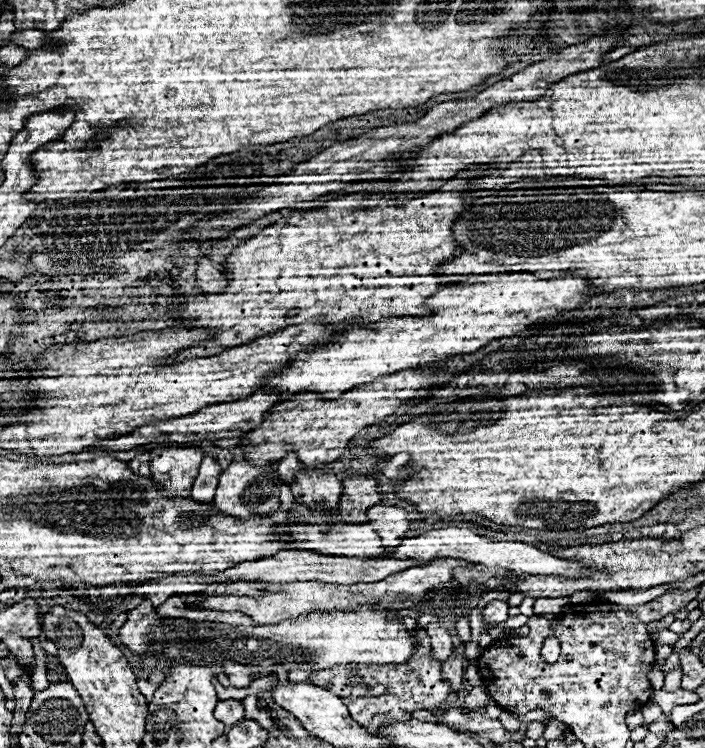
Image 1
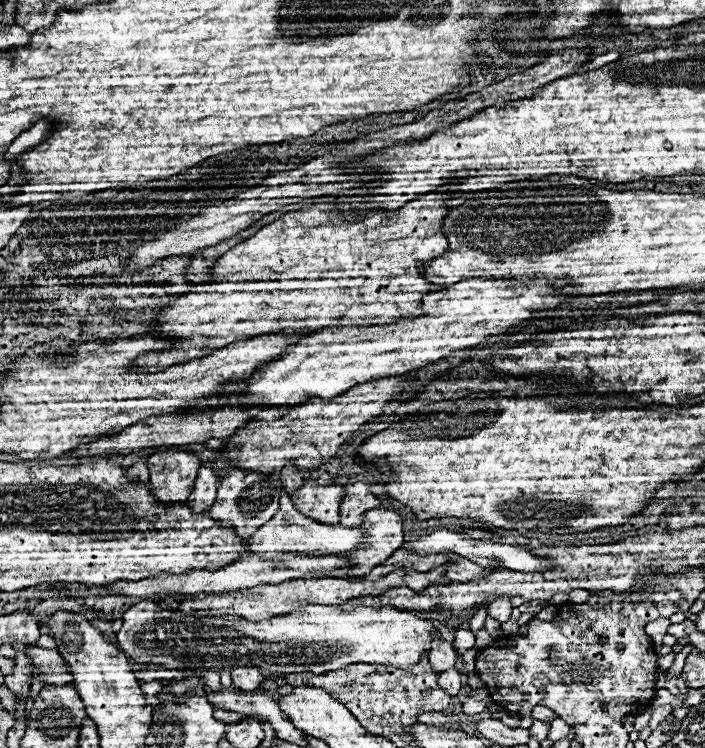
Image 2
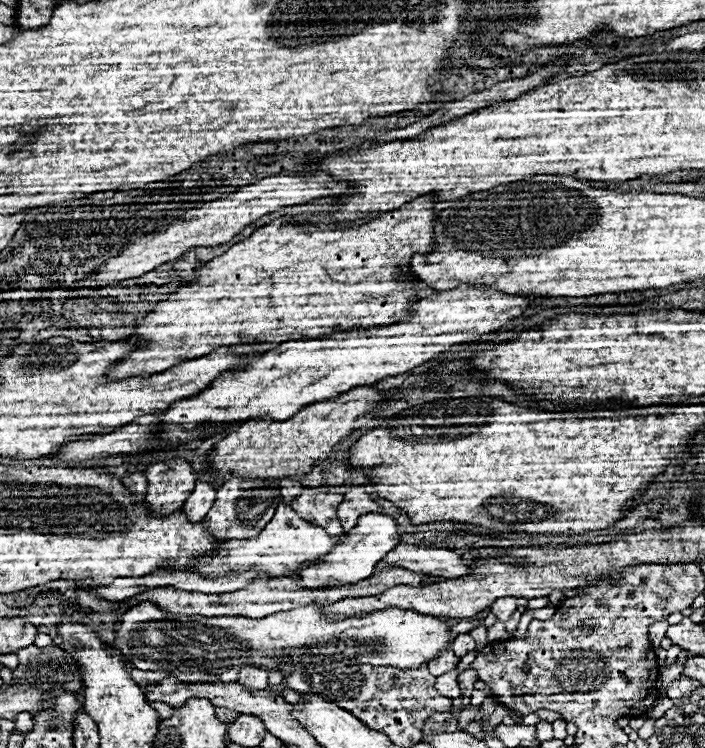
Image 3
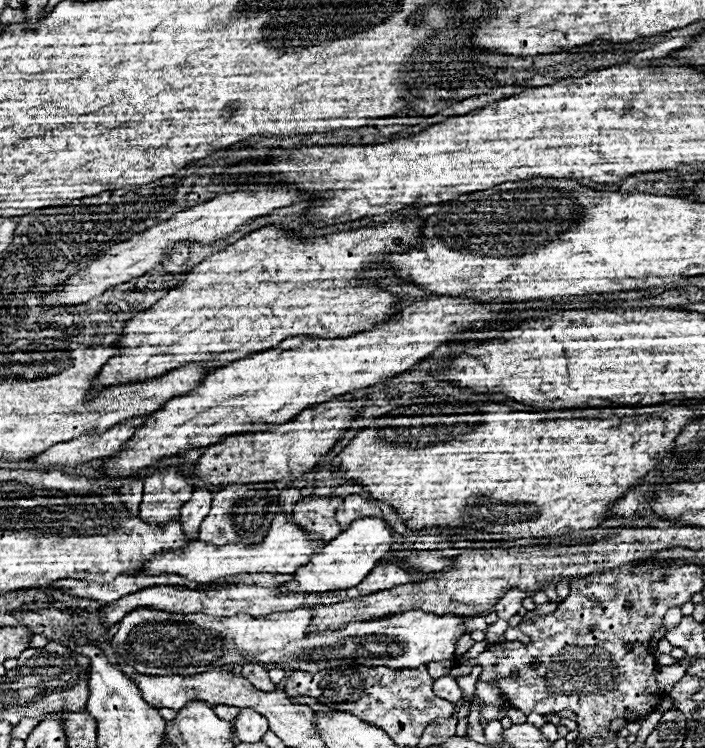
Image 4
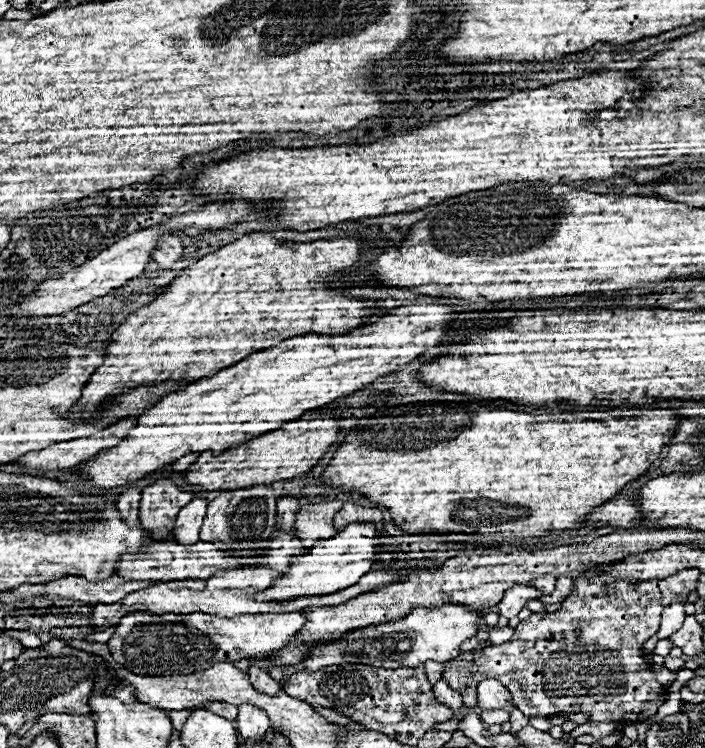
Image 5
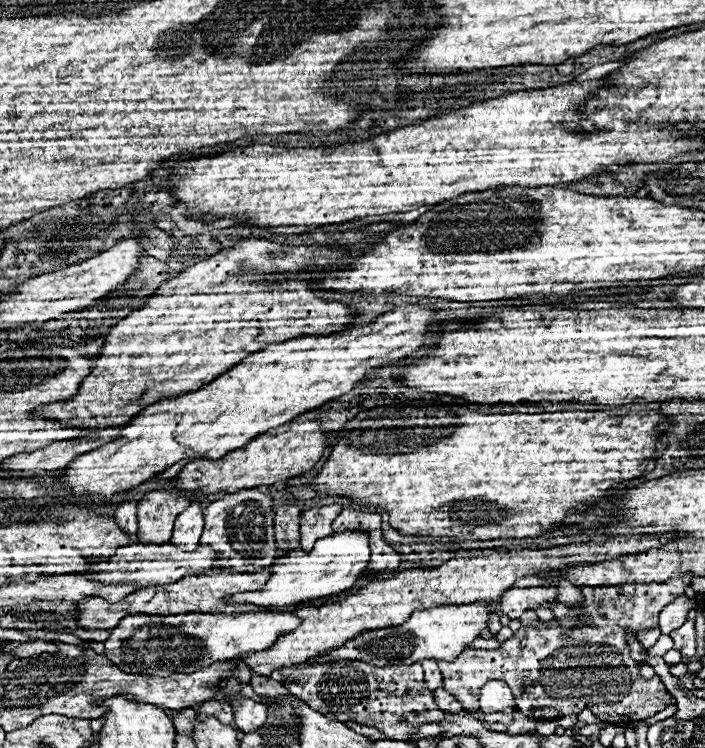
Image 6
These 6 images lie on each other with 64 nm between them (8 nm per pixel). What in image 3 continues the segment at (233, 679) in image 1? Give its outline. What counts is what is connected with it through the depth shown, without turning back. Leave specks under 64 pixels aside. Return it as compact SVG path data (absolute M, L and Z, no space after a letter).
M244 666L238 672L238 682L246 688L252 688L252 690L266 690L268 688L268 672L262 668Z

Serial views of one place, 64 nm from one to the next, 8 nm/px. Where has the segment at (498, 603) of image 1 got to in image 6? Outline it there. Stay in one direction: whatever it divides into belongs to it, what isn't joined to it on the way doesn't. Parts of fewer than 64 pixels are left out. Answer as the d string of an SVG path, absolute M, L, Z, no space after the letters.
M510 588L500 598L500 612L514 618L520 618L526 610L532 610L534 606L554 606L556 588Z

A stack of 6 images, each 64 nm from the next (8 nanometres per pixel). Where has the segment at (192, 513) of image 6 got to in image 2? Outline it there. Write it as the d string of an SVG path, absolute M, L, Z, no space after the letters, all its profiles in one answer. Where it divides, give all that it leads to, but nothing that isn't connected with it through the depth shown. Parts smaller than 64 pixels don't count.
M202 466L198 470L198 478L194 484L194 490L186 504L194 504L196 512L206 512L214 500L216 500L216 488L218 488L218 476L216 470L210 466Z

